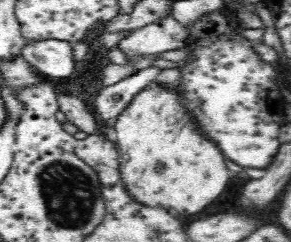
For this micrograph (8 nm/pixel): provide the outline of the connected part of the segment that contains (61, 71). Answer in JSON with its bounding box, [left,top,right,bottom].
[20,40,77,81]

